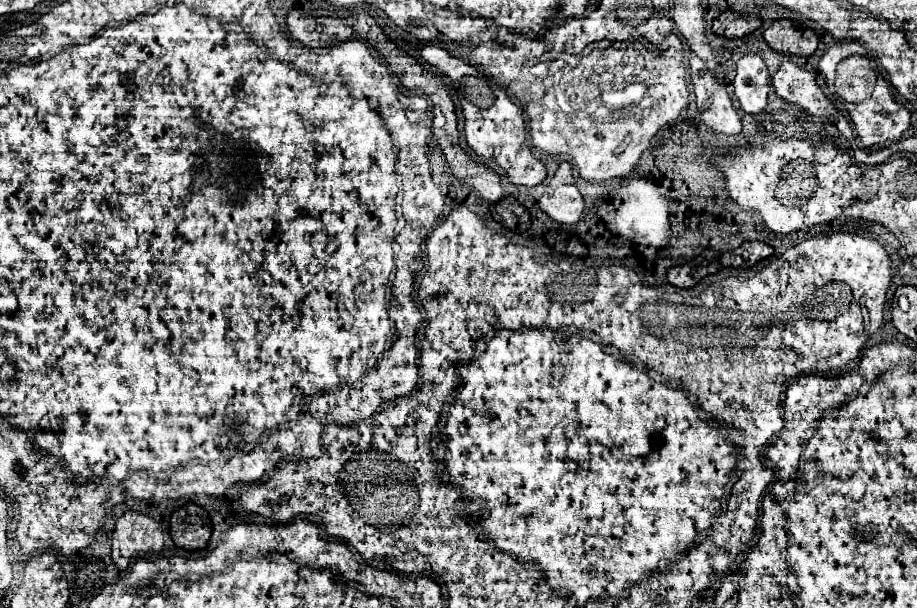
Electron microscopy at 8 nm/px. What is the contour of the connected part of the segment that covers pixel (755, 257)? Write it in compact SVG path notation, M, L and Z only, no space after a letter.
M744 242L740 250L742 250L742 252L738 252L738 256L746 256L746 258L744 258L744 266L754 264L754 262L760 262L762 258L768 258L768 256L772 256L772 252L774 252L774 250L772 250L768 244L764 244L764 242Z

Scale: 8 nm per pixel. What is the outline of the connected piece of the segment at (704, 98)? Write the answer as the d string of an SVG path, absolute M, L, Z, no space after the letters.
M690 58L690 68L696 106L700 110L702 122L716 132L738 134L742 130L742 122L724 86L700 58Z

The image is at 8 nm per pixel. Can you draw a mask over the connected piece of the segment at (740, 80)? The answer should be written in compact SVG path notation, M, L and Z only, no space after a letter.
M744 54L736 66L734 94L744 112L756 114L766 106L770 92L770 72L758 54Z

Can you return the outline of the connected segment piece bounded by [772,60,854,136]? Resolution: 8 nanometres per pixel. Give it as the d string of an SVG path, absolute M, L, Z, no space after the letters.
M784 60L780 64L780 68L776 70L772 82L774 82L778 96L786 98L792 104L798 104L808 114L830 120L832 124L838 126L838 130L844 136L854 134L848 120L842 116L842 112L838 112L832 106L832 102L824 96L822 88L816 84L816 76L812 72L796 66L792 60Z

